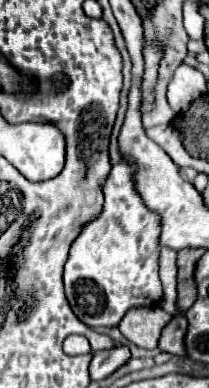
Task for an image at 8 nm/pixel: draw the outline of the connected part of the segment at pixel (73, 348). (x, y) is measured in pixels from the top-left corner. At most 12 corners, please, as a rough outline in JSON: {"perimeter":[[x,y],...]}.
{"perimeter":[[71,335],[63,342],[68,355],[92,352],[88,340]]}

